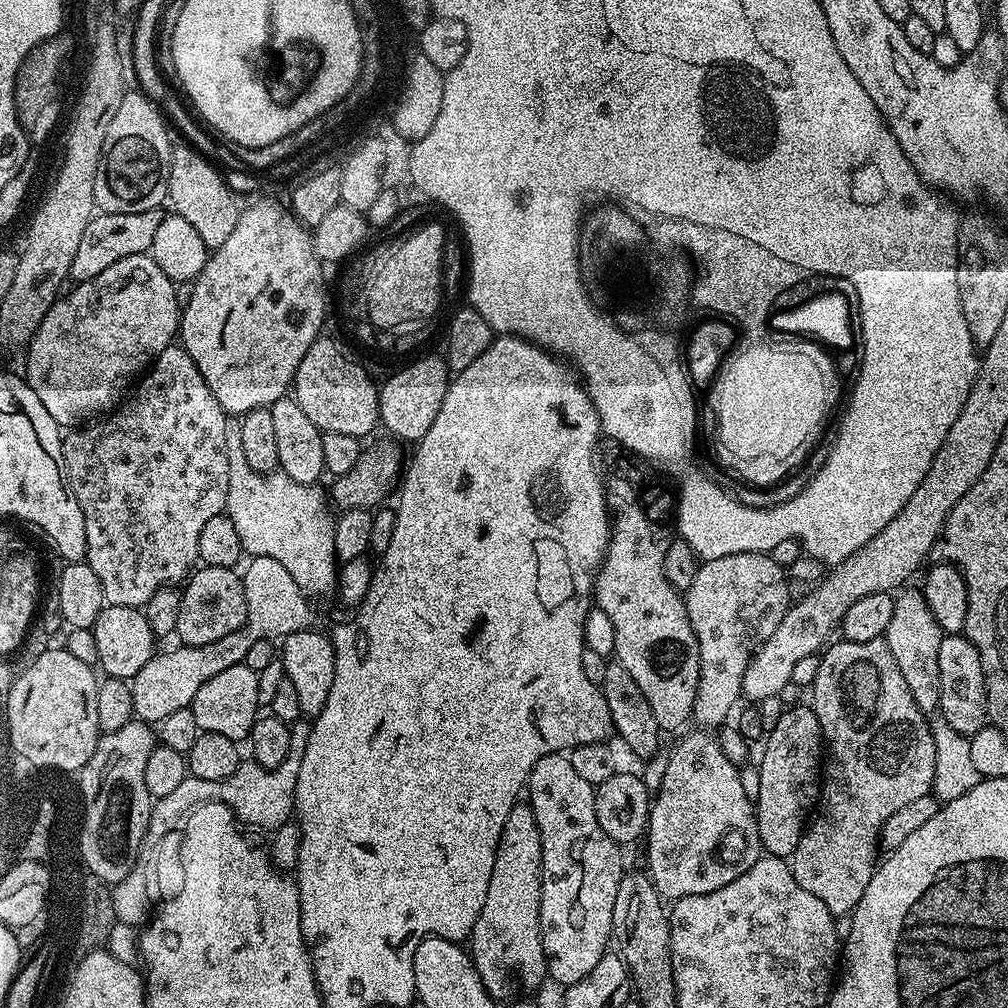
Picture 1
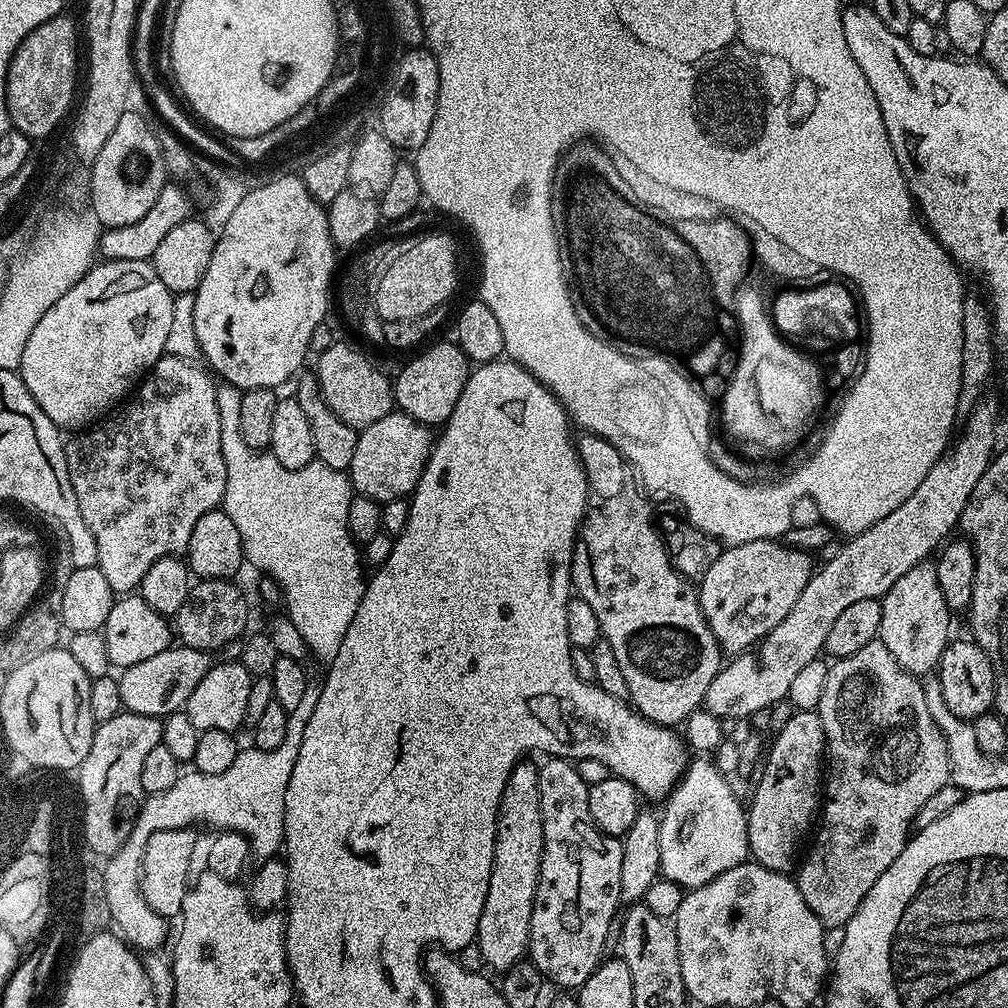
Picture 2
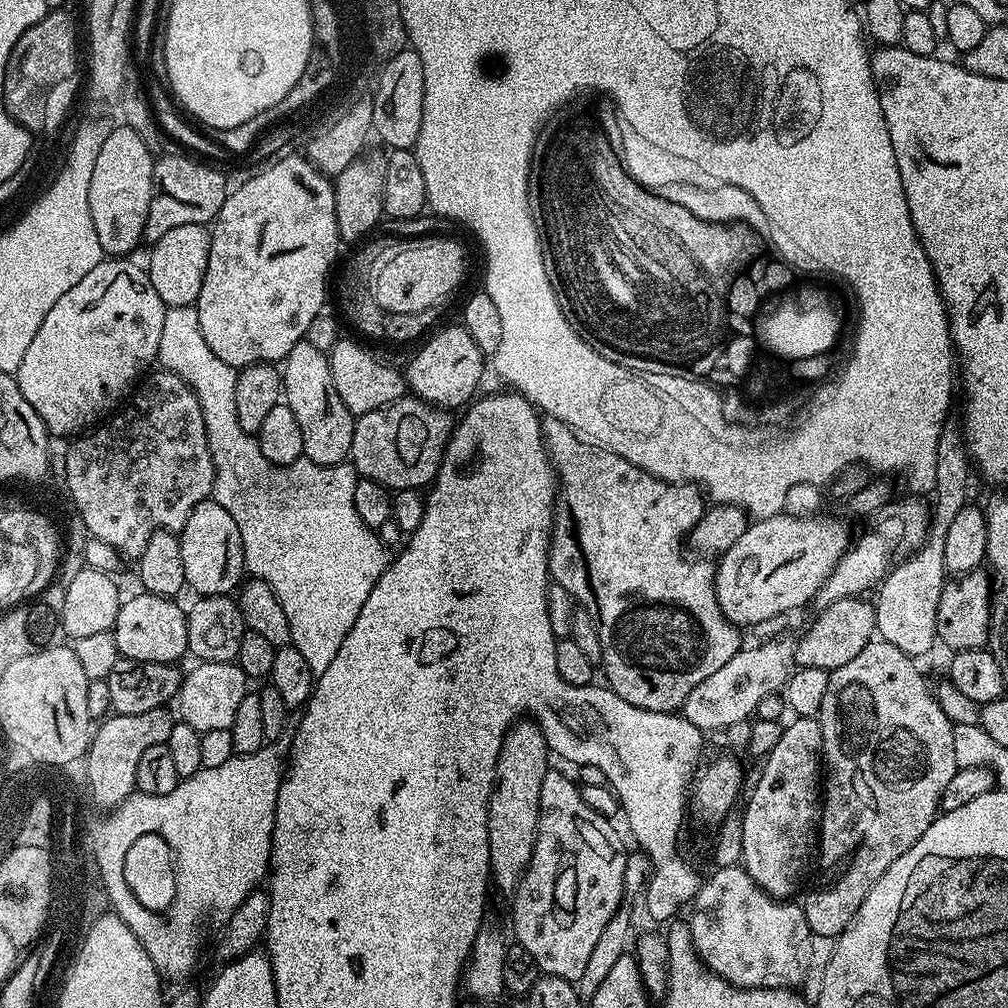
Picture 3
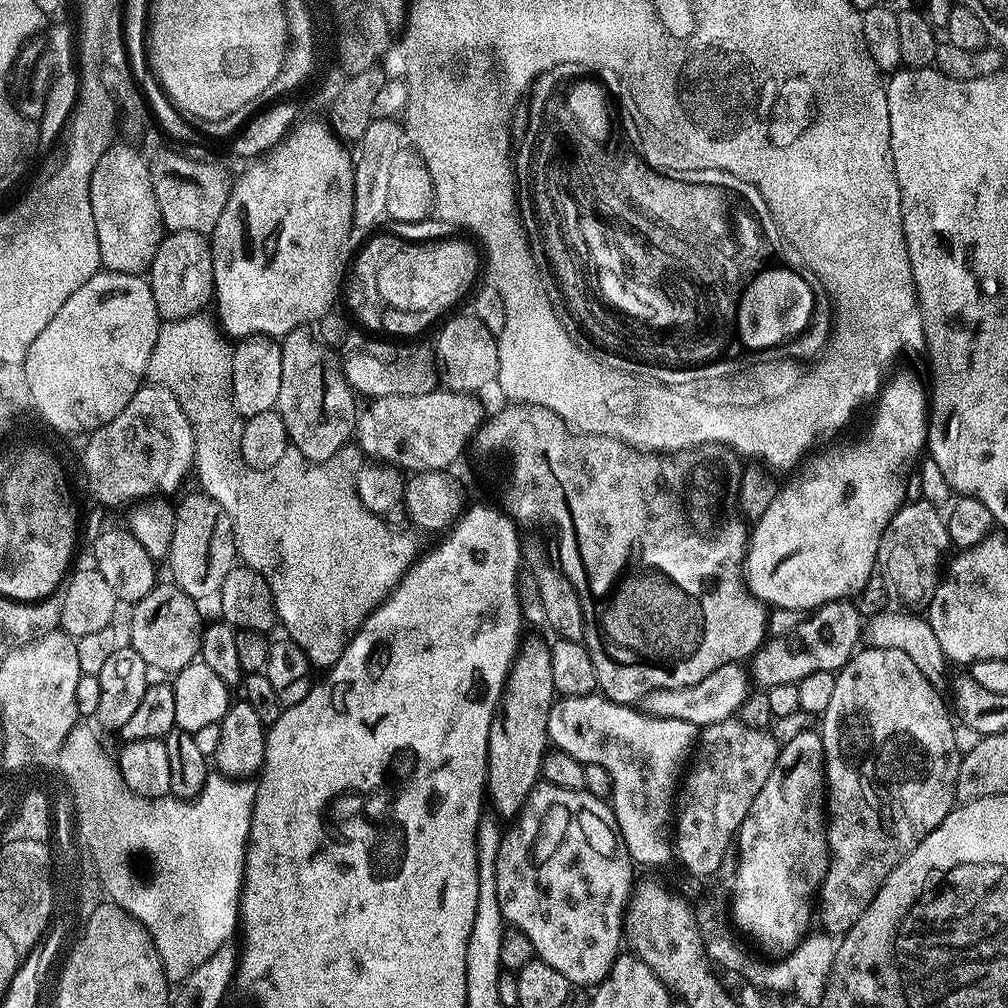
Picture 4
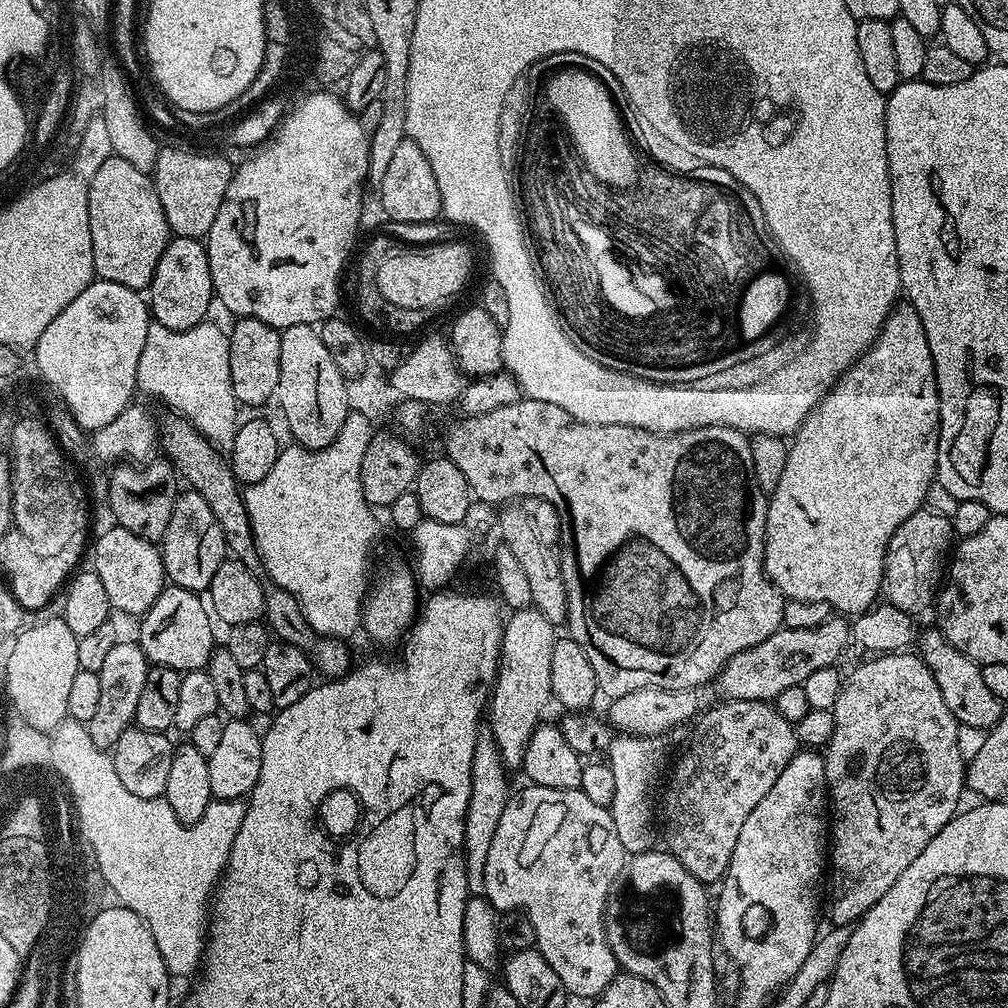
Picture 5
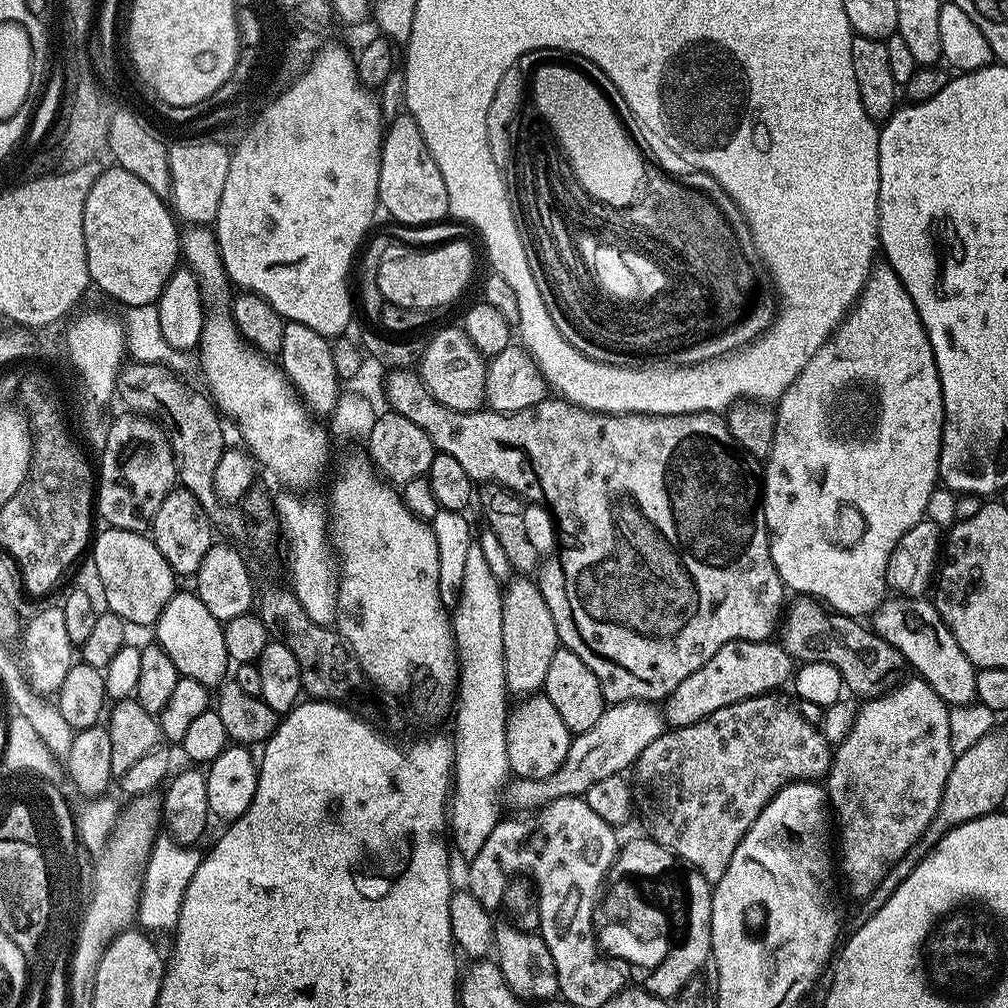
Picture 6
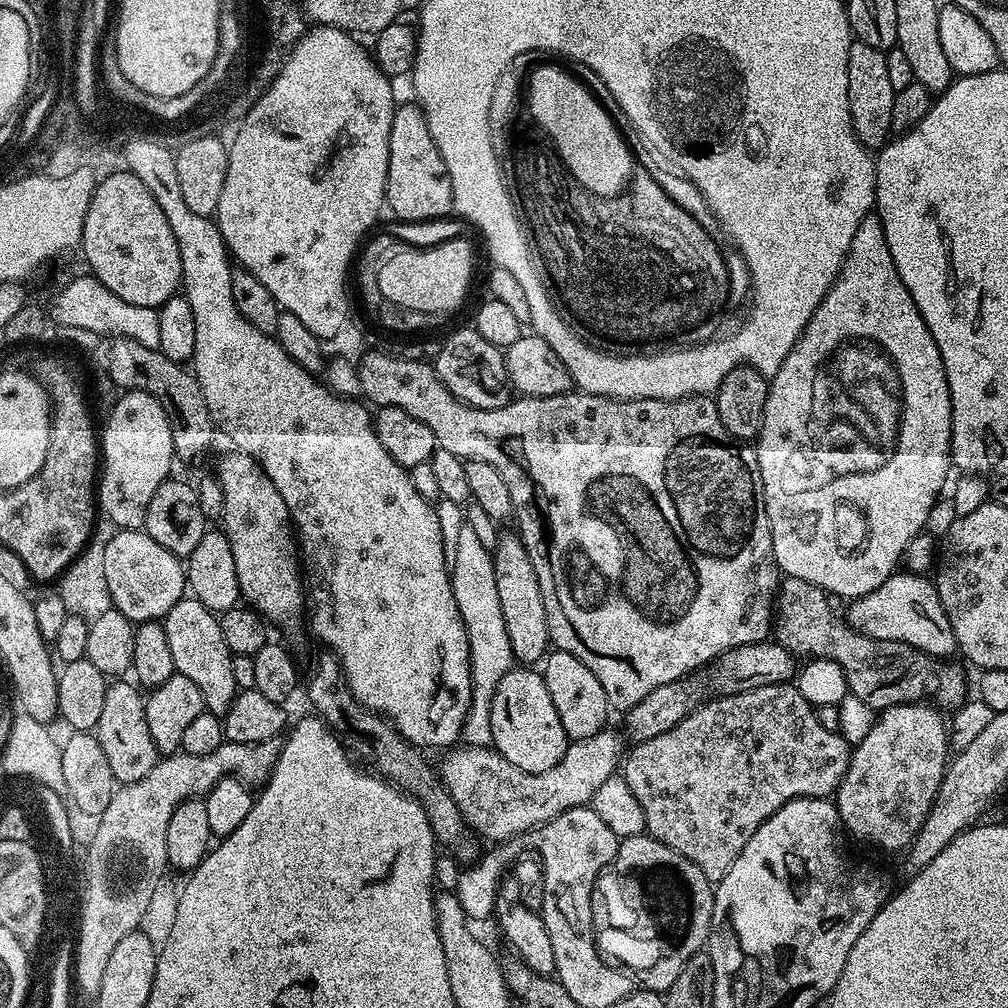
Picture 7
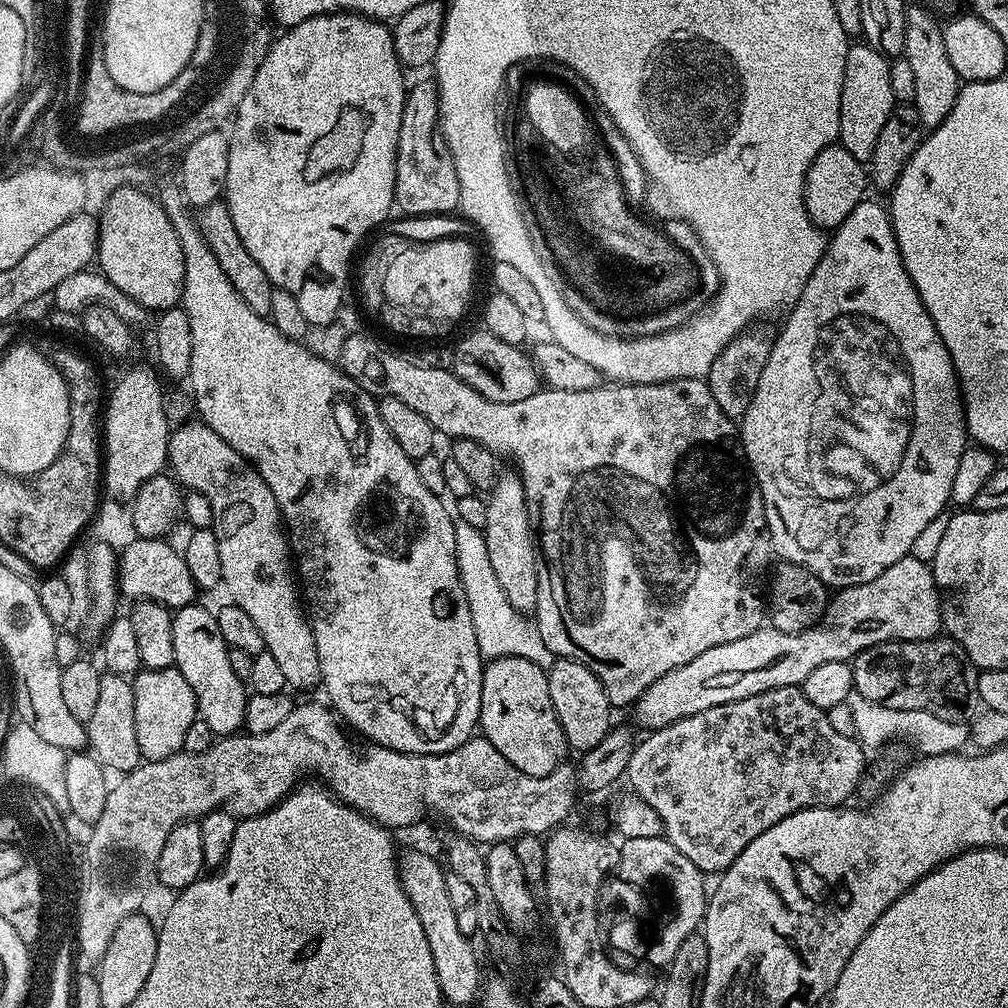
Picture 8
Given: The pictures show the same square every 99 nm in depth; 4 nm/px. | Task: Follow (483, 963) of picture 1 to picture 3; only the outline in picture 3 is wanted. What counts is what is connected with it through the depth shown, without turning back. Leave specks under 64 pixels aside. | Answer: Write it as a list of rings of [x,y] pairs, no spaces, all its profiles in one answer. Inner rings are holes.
[[[531,718],[521,719],[508,729],[502,742],[502,750],[498,754],[496,763],[496,781],[488,799],[488,841],[490,842],[490,880],[507,894],[515,893],[524,871],[532,857],[536,845],[536,831],[540,825],[540,799],[542,798],[542,778],[550,771],[548,764],[550,749],[544,732],[539,724]]]

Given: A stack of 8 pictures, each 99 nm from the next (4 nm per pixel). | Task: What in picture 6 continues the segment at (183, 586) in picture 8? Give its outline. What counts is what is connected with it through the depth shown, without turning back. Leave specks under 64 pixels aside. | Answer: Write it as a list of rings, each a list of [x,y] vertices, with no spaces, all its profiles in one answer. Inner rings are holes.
[[[105,527],[103,531],[95,533],[90,544],[90,557],[98,566],[98,575],[106,592],[103,603],[107,611],[118,614],[128,626],[155,625],[170,598],[178,591],[178,577],[170,562],[162,558],[162,550],[158,550],[151,535],[121,528]]]

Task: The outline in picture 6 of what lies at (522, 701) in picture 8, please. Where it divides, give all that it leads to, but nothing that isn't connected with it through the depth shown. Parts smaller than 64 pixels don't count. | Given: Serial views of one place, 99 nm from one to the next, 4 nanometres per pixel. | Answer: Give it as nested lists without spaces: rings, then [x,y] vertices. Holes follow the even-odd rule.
[[[534,694],[519,704],[522,705],[509,711],[506,726],[509,773],[520,780],[545,780],[562,766],[572,745],[573,733],[568,731],[548,696]]]

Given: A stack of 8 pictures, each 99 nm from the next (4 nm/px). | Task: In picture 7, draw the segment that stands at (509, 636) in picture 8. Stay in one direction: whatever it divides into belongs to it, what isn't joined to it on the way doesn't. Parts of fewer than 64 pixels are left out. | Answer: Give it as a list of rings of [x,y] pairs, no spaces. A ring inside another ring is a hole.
[[[467,524],[458,534],[458,546],[452,553],[454,562],[450,564],[450,579],[452,589],[454,590],[456,605],[460,611],[460,617],[466,630],[468,639],[468,649],[470,650],[470,674],[472,675],[472,701],[470,710],[466,714],[466,722],[462,733],[462,740],[468,746],[488,746],[492,743],[492,730],[490,724],[490,706],[494,698],[494,690],[498,690],[498,682],[514,666],[514,657],[510,638],[506,634],[506,622],[502,622],[502,606],[498,602],[498,588],[494,580],[494,566],[492,562],[491,549],[486,548],[475,536],[474,530],[471,530]]]

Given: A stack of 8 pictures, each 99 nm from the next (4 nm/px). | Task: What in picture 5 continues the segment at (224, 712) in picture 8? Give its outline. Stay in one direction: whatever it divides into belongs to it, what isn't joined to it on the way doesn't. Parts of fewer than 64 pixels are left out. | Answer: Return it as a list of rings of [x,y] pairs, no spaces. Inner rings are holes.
[[[165,586],[158,594],[154,606],[150,606],[150,610],[139,621],[138,643],[149,665],[161,664],[181,674],[207,669],[214,647],[214,620],[210,615],[209,605],[205,601],[203,604],[200,599],[197,593],[175,586]]]

